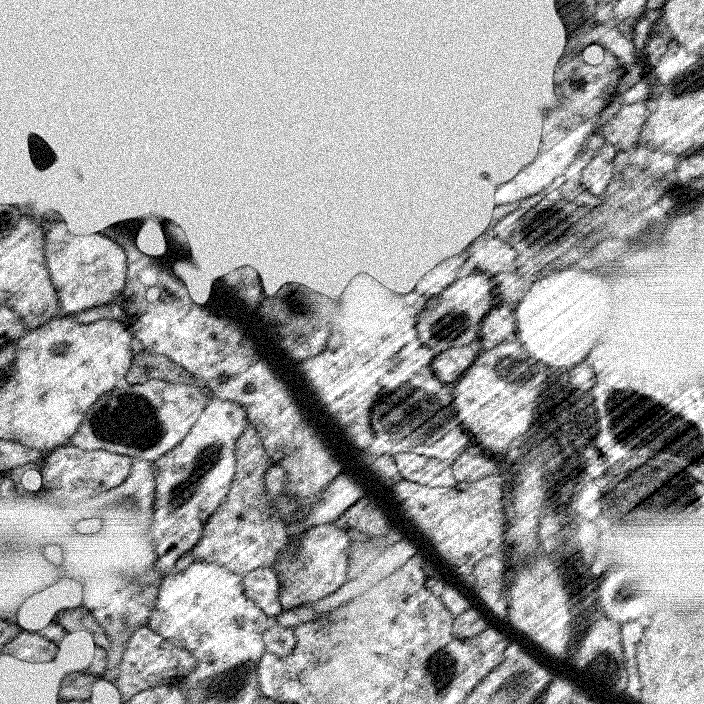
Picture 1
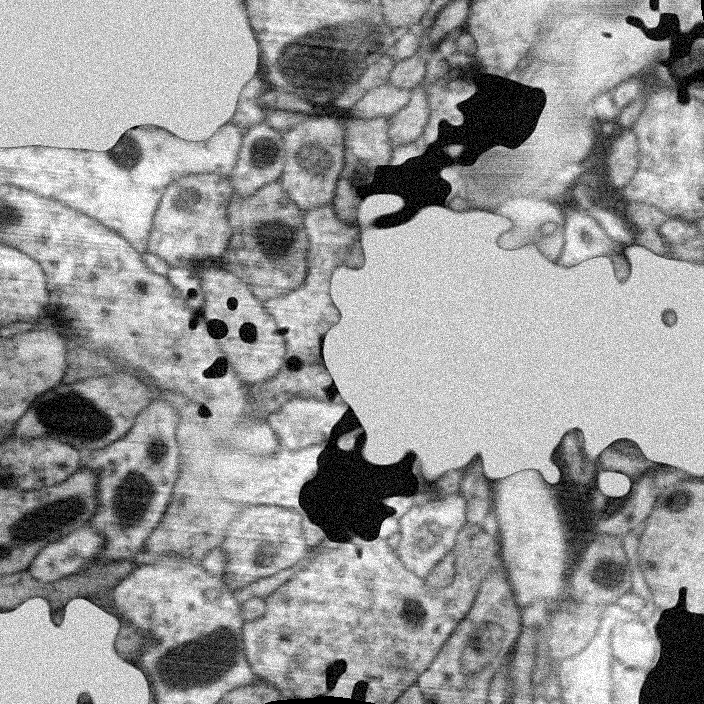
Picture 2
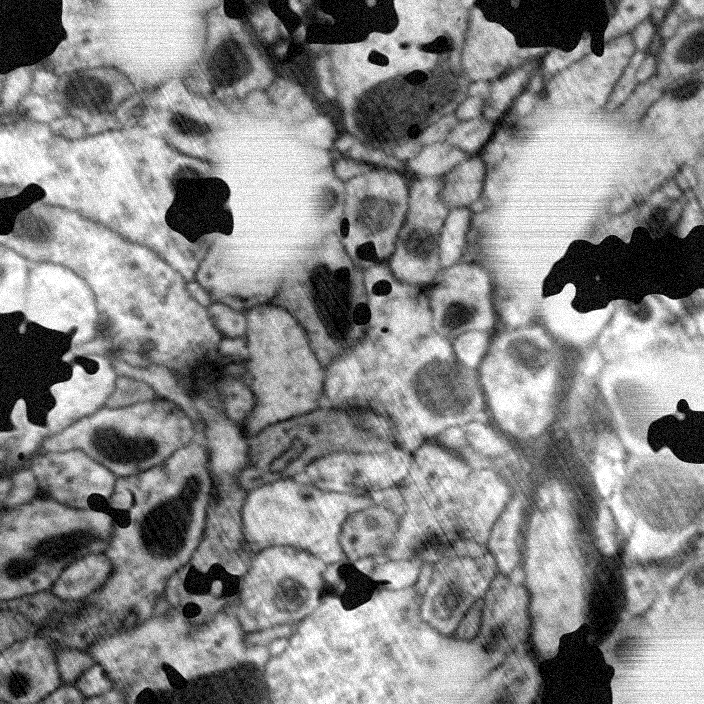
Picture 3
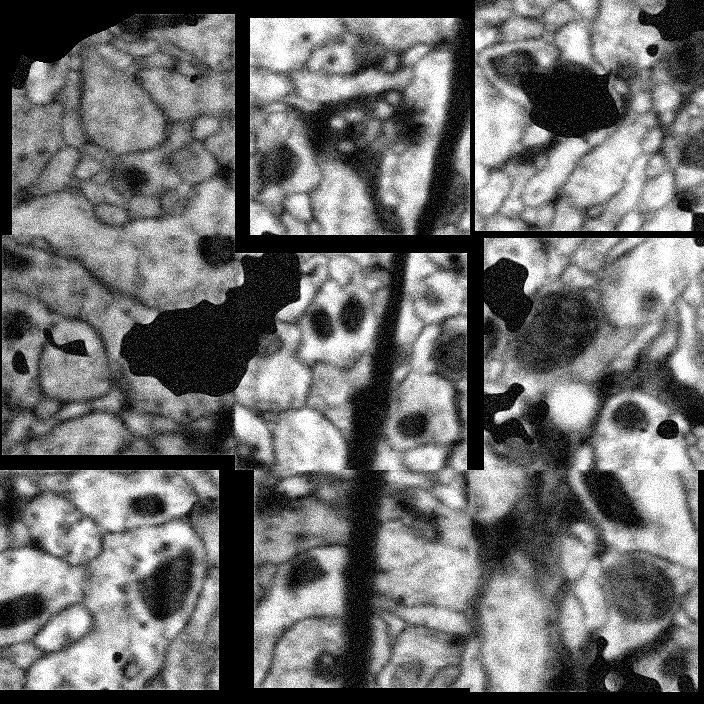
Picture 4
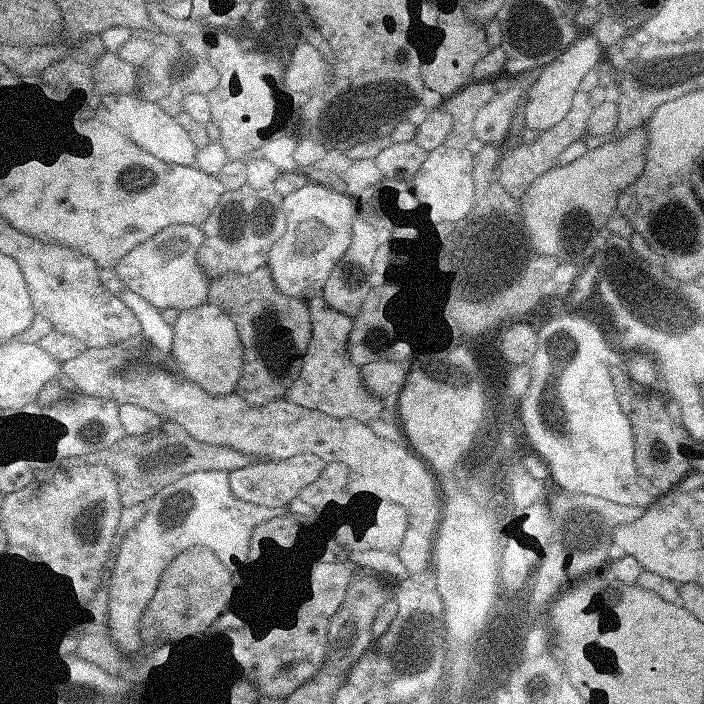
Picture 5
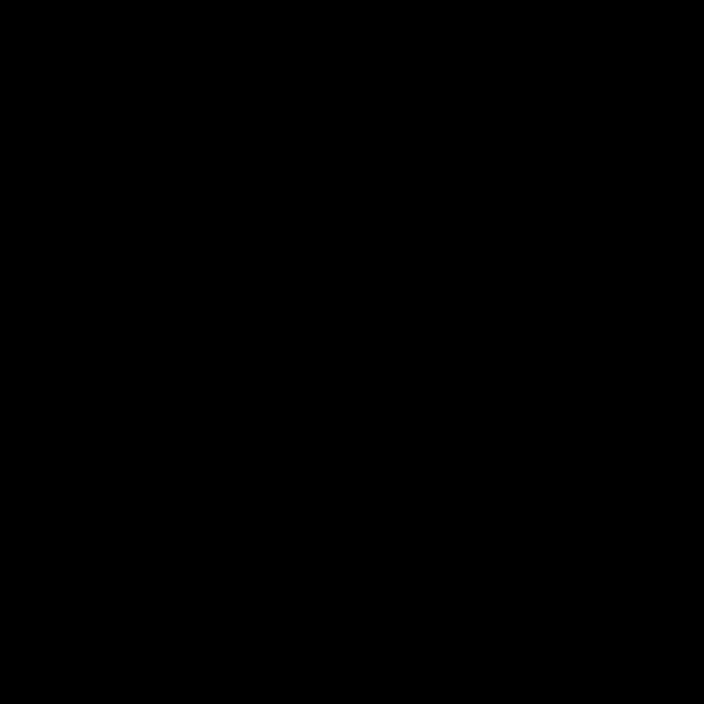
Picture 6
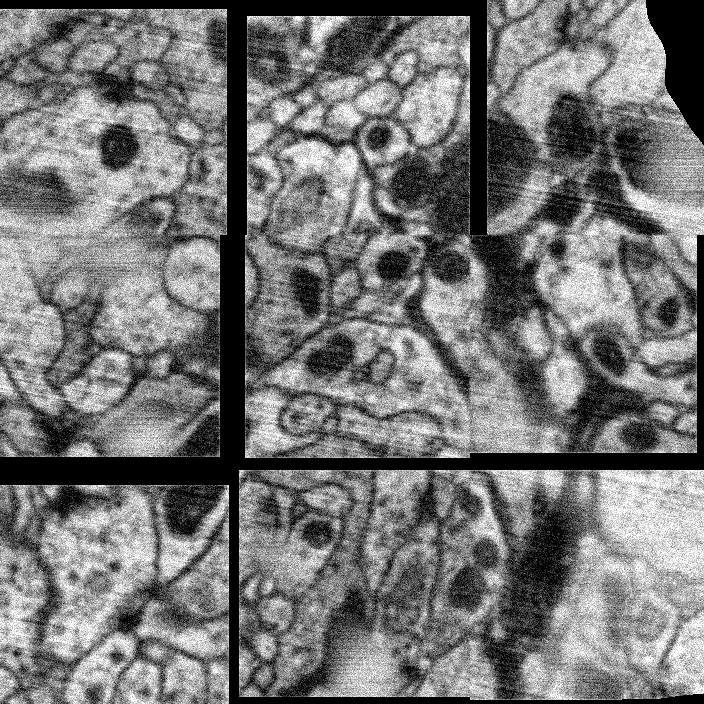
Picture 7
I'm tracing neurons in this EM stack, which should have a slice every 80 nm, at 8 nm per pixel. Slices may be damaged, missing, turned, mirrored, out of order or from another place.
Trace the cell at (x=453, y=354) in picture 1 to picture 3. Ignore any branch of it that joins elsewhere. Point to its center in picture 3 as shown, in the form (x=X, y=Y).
(x=469, y=349)

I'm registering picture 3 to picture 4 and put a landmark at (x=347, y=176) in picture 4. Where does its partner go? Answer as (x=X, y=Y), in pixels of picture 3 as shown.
(x=297, y=72)

